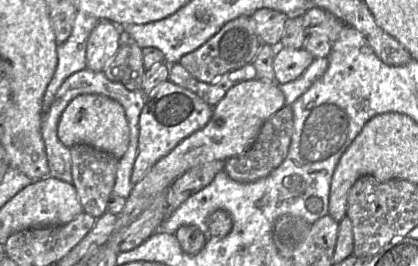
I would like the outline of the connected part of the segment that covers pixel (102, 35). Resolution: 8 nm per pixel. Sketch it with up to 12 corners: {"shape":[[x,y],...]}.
{"shape":[[100,22],[87,41],[87,68],[103,72],[120,47],[119,26]]}

